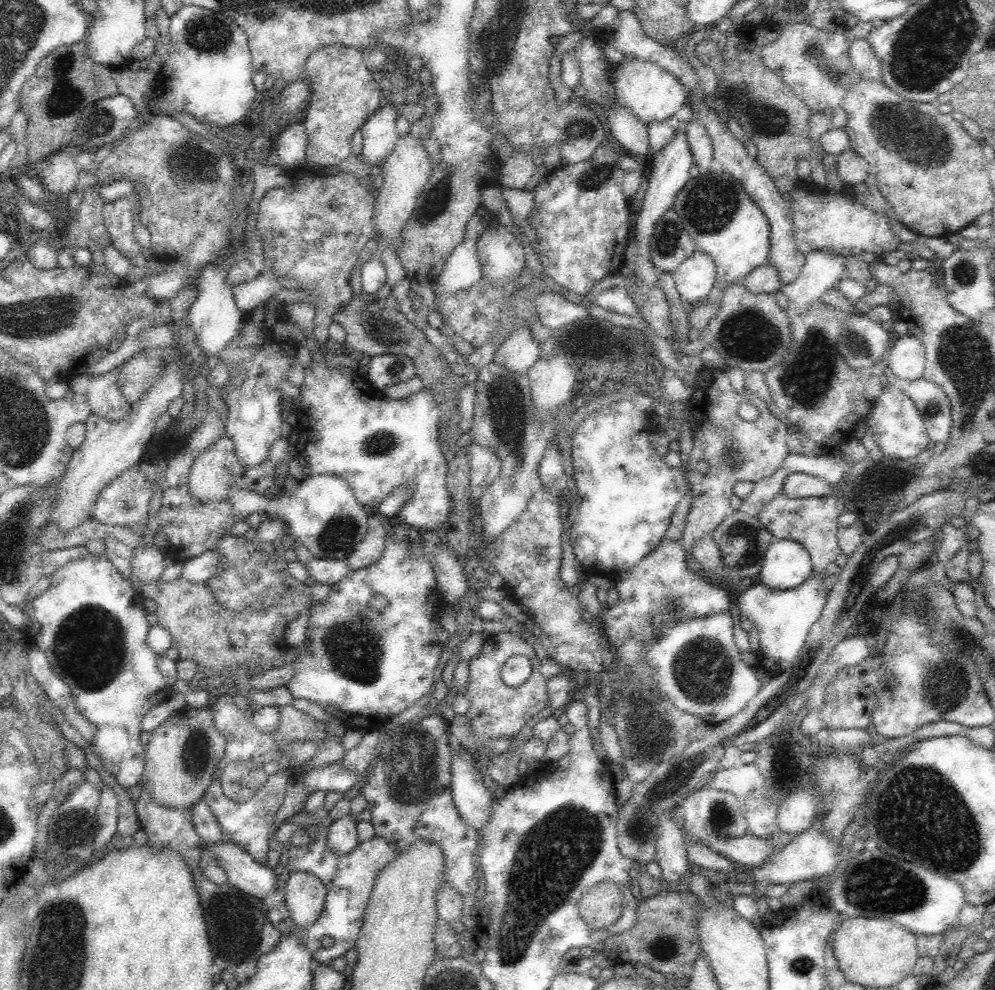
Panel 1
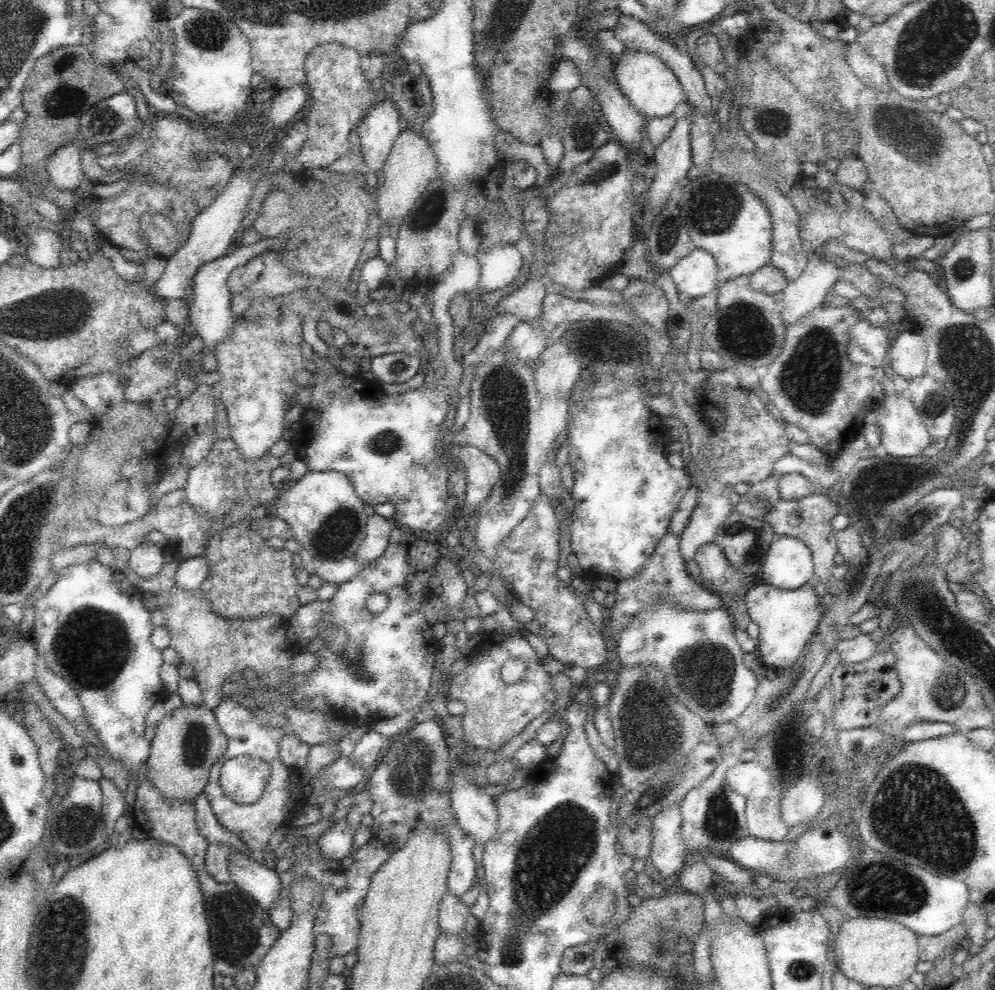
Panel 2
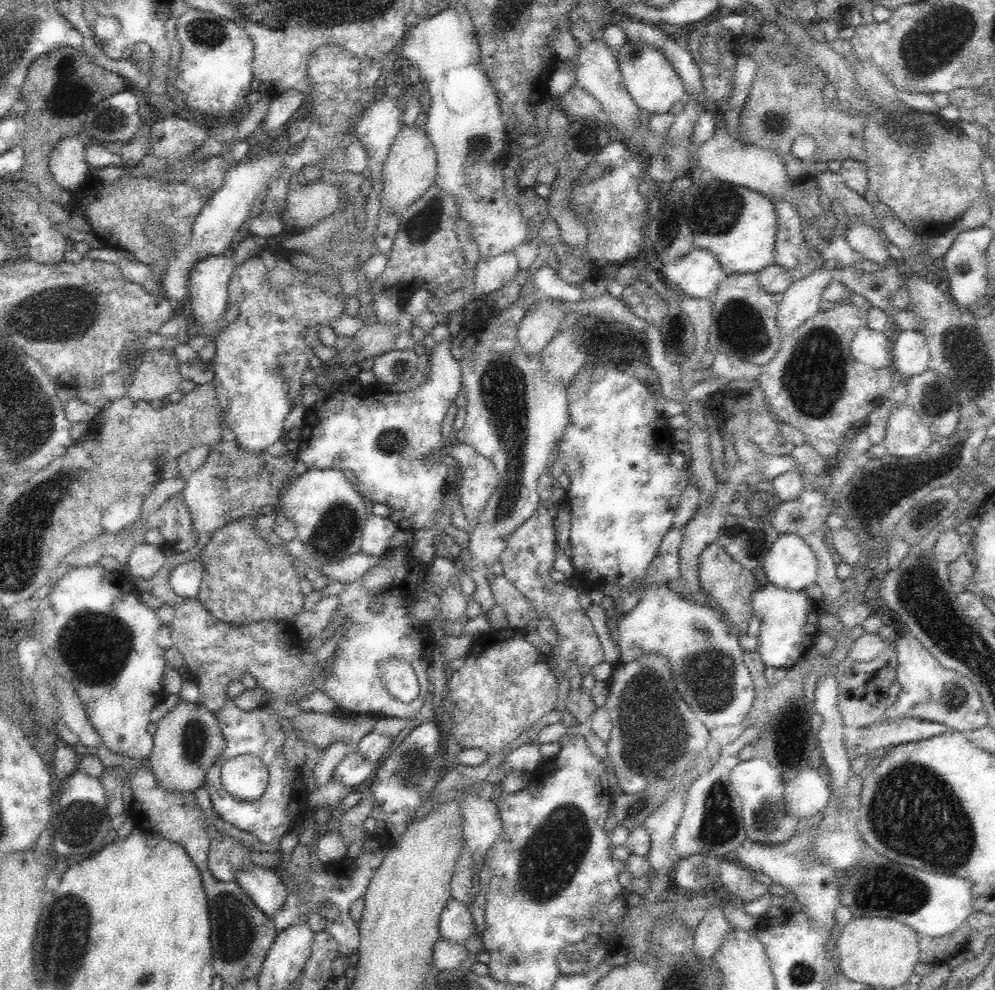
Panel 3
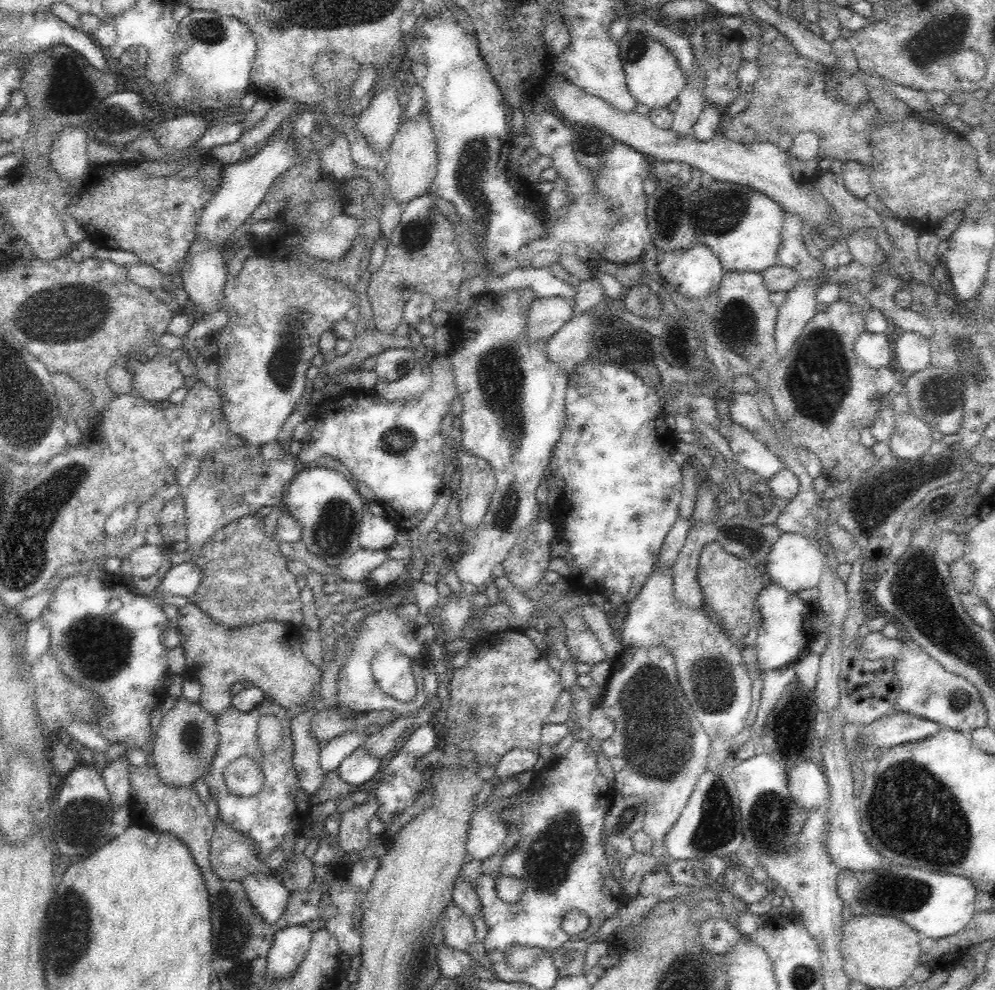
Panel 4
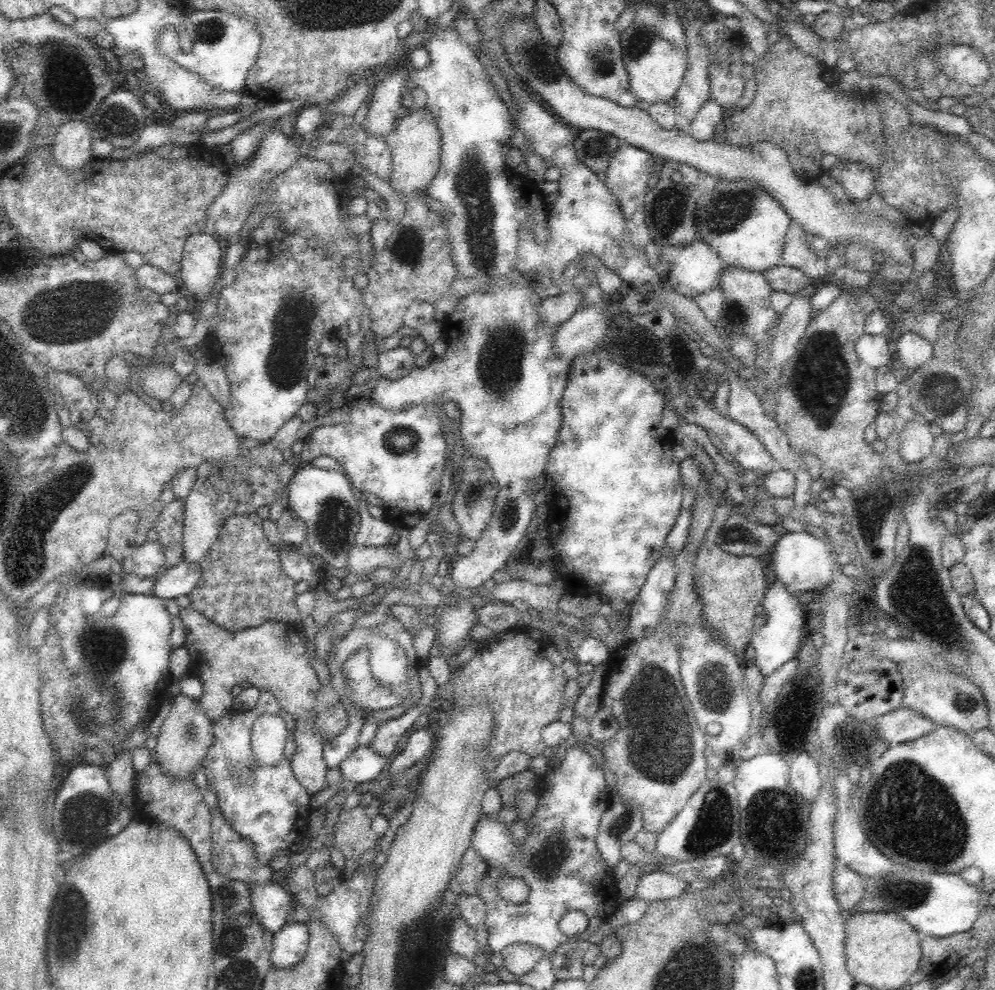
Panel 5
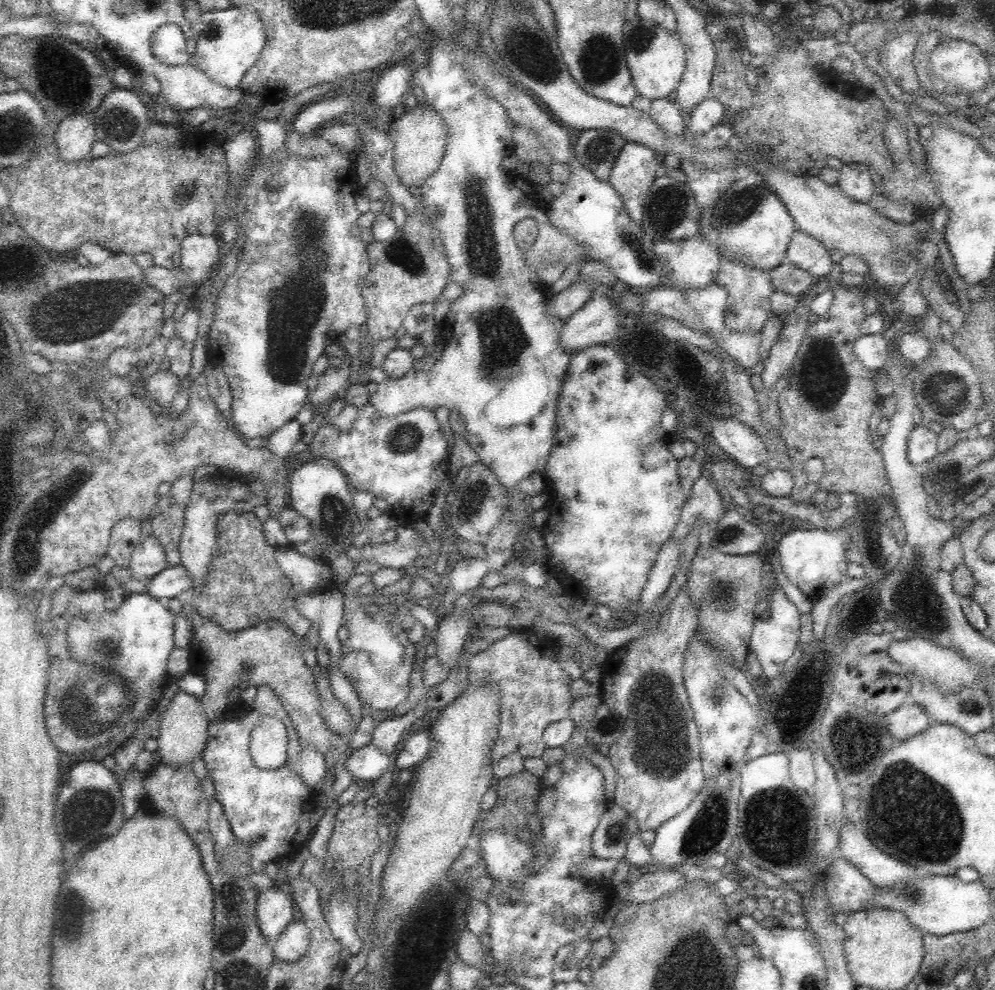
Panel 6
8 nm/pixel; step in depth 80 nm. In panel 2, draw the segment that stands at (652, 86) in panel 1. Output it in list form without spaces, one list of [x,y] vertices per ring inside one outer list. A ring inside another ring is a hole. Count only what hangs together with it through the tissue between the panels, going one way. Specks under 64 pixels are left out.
[[[628,51],[619,56],[615,67],[616,84],[632,106],[648,121],[670,116],[676,106],[686,100],[685,92],[674,72],[662,59],[644,51]]]

